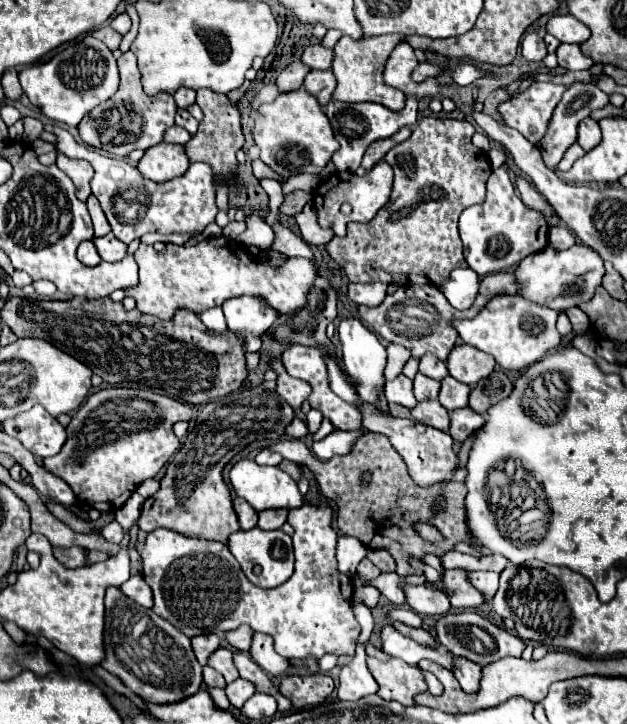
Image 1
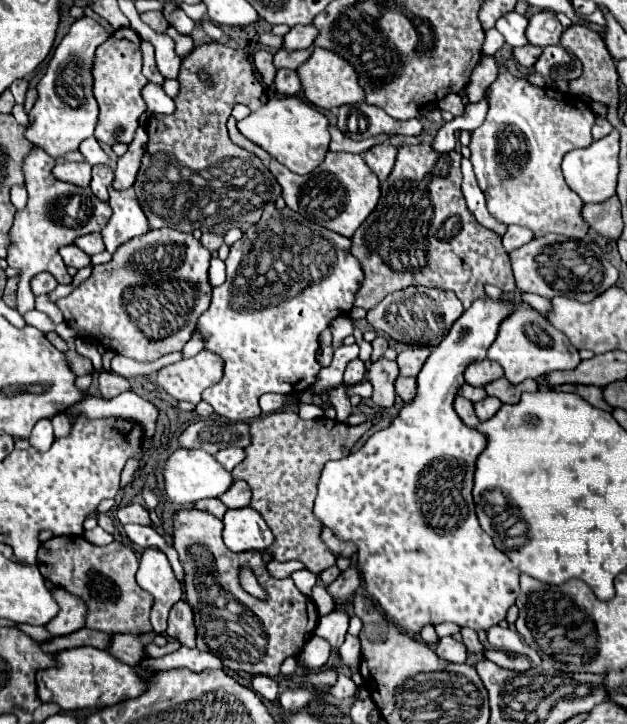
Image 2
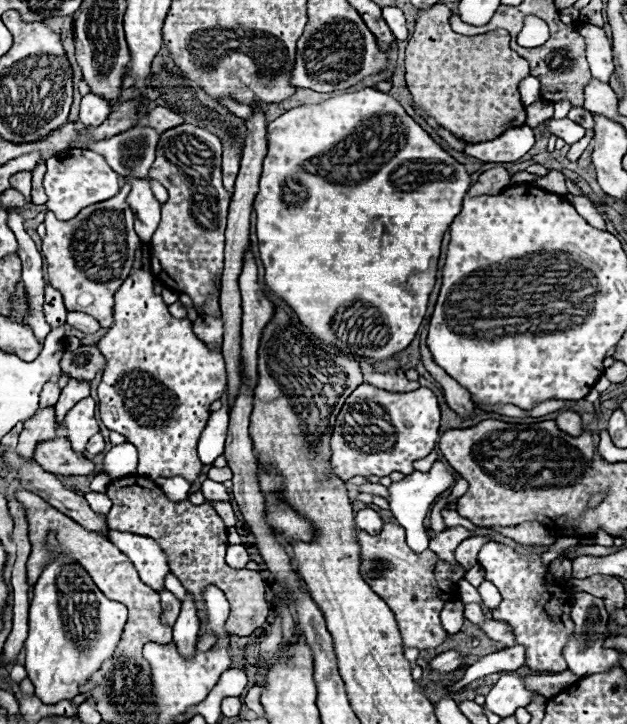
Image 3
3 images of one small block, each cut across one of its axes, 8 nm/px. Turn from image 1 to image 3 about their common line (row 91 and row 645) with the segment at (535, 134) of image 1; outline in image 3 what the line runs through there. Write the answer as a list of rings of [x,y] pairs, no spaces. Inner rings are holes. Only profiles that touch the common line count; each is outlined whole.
[[[494,540],[482,544],[478,564],[486,570],[486,580],[490,580],[504,598],[504,602],[492,610],[492,616],[514,628],[516,642],[526,646],[526,664],[534,672],[566,670],[562,648],[574,632],[574,622],[570,620],[570,590],[566,582],[556,580],[548,566],[542,564],[540,556],[518,556],[510,546]]]

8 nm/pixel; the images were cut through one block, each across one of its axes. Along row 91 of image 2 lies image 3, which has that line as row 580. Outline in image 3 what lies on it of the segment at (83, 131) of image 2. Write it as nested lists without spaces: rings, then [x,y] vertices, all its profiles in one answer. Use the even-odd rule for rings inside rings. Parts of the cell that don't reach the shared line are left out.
[[[66,558],[50,562],[34,584],[28,616],[30,630],[24,642],[24,666],[34,684],[34,696],[44,704],[72,700],[80,686],[84,686],[90,676],[114,656],[126,618],[126,606],[106,598],[78,562]]]

